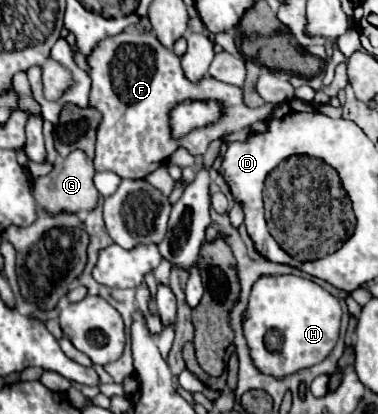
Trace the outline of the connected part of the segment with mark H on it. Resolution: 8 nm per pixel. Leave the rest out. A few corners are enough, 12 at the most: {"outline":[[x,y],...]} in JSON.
{"outline":[[298,275],[252,285],[244,335],[274,377],[332,351],[340,301]]}

